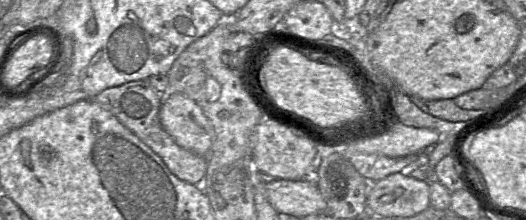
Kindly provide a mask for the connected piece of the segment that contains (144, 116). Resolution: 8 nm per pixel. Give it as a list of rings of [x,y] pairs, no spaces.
[[[147,80],[132,81],[103,90],[93,100],[111,112],[126,128],[150,147],[180,180],[201,185],[207,170],[207,157],[180,147],[160,122],[159,112],[166,95],[156,92]]]

